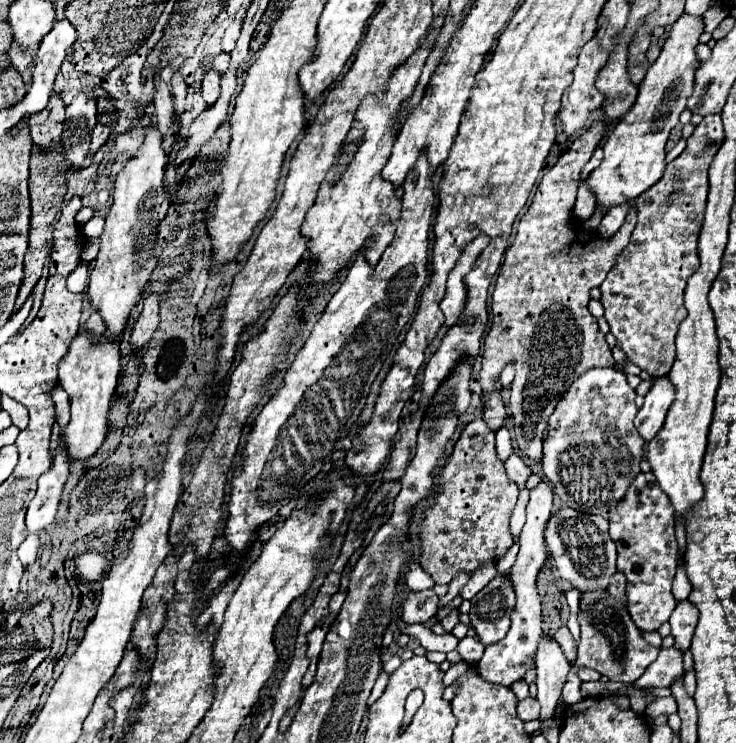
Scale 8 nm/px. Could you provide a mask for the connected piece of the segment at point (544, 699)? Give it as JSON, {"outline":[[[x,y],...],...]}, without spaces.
{"outline":[[[543,638],[535,654],[537,660],[537,702],[541,704],[541,718],[549,720],[561,698],[571,664],[565,660],[561,646],[553,638]]]}

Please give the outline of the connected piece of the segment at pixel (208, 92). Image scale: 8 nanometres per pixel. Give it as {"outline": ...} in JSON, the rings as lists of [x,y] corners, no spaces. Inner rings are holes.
{"outline":[[[209,70],[209,72],[205,72],[205,76],[203,76],[205,100],[207,100],[209,106],[215,104],[217,98],[219,98],[219,78],[221,78],[221,76],[219,76],[215,70]]]}

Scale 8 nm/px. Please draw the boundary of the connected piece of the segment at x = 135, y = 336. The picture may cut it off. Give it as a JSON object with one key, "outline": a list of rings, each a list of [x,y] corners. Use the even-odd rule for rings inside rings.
{"outline":[[[157,294],[147,296],[143,302],[143,310],[133,326],[133,334],[131,334],[131,352],[139,354],[143,350],[143,346],[151,340],[153,332],[159,326],[159,298]]]}

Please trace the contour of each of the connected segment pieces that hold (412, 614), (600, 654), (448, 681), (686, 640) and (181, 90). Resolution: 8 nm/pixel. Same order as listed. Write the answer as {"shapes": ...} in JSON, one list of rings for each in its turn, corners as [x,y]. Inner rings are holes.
{"shapes":[[[[433,590],[409,592],[403,604],[401,618],[405,624],[425,624],[437,614],[437,608],[439,608],[439,598]]],[[[609,590],[581,592],[579,626],[581,626],[581,640],[579,640],[579,656],[575,660],[575,666],[593,668],[605,674],[607,678],[619,678],[619,682],[635,682],[635,678],[641,678],[647,666],[653,664],[659,656],[659,648],[651,646],[641,636],[625,604],[613,598]]],[[[463,662],[463,664],[455,664],[455,666],[451,666],[447,672],[445,672],[445,676],[443,676],[444,685],[451,686],[455,680],[457,680],[457,676],[461,674],[461,672],[465,672],[465,668],[467,668],[467,662]]],[[[683,600],[677,604],[669,624],[671,624],[671,636],[675,638],[675,648],[681,650],[683,654],[689,650],[691,646],[691,638],[697,626],[697,608],[693,608],[689,604],[689,600]]],[[[179,70],[173,72],[171,76],[171,90],[173,90],[173,98],[175,98],[175,114],[181,116],[185,112],[185,96],[187,96],[187,84],[181,76]]]]}

